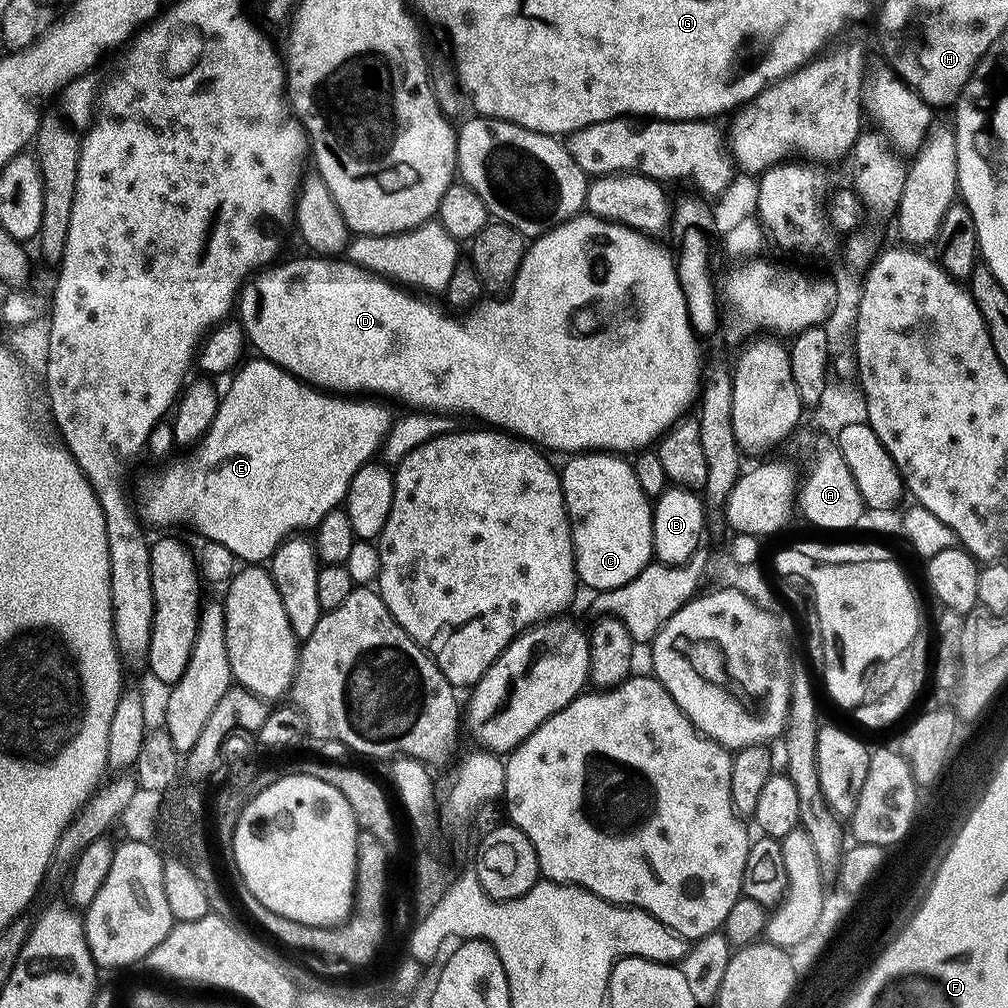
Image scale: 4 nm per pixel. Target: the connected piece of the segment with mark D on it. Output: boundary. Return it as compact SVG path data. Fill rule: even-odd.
M577 214L577 215L574 215L574 216L571 216L571 218L570 218L570 219L568 219L568 220L567 220L567 221L566 221L566 222L562 222L562 223L561 223L561 224L560 224L560 225L558 225L558 226L557 226L557 228L552 228L552 229L551 229L551 230L550 230L550 231L548 231L548 232L544 232L544 233L543 233L543 234L542 234L542 235L541 235L541 236L537 236L537 237L535 237L535 239L533 239L533 240L532 240L532 241L531 241L531 243L529 243L529 244L528 244L528 245L527 245L527 248L526 248L526 251L525 251L525 253L524 253L524 257L523 257L523 258L522 258L522 262L521 262L521 263L520 263L520 269L519 269L519 270L518 270L518 274L517 274L517 275L516 275L516 277L514 277L514 279L512 279L512 282L511 282L511 285L510 285L510 287L509 287L509 288L508 288L508 289L507 289L507 292L506 292L506 294L504 294L504 295L508 295L508 296L504 296L504 297L502 297L502 298L501 298L501 300L488 300L488 299L485 299L485 300L484 300L484 301L483 301L483 302L481 302L481 303L479 303L479 304L477 304L477 305L475 305L475 307L473 307L473 308L472 308L472 309L471 309L471 310L468 310L468 311L465 311L465 312L464 312L464 313L463 313L463 315L461 315L461 316L464 316L464 317L462 317L462 318L461 318L461 320L459 320L459 318L458 318L458 317L456 317L456 316L459 316L459 315L456 315L456 314L453 314L453 313L452 313L452 312L451 312L451 311L449 311L449 309L448 309L448 308L447 308L447 307L445 307L445 305L444 305L444 304L443 304L443 303L441 303L441 305L440 305L440 304L435 304L435 302L434 302L434 301L432 301L432 300L435 300L435 299L432 299L432 298L429 298L429 297L428 297L428 296L427 296L427 295L424 295L424 294L417 294L417 293L416 293L416 292L415 292L415 291L412 291L412 290L409 290L409 289L408 289L408 288L407 288L407 287L404 287L404 286L401 286L401 285L399 285L399 284L397 284L397 283L396 283L396 281L395 281L395 280L390 280L390 279L388 279L388 277L387 277L387 276L379 276L379 275L378 275L378 274L377 274L377 273L376 273L376 272L371 272L371 271L370 271L370 270L369 270L369 269L368 269L368 268L359 268L359 267L358 267L358 265L356 265L356 264L353 264L353 263L351 263L351 262L343 262L343 263L344 263L344 264L332 264L332 263L336 263L336 262L329 262L329 261L328 261L328 260L327 260L327 259L325 259L325 257L324 257L324 256L323 256L323 255L320 255L320 254L308 254L308 257L306 257L306 258L305 258L305 260L288 260L288 261L286 261L286 262L285 262L285 264L280 264L280 263L281 263L281 262L276 262L276 263L273 263L273 264L272 264L272 265L271 265L271 266L265 266L265 267L263 267L263 268L261 268L261 269L259 269L259 271L257 271L257 272L256 272L256 273L255 273L255 275L253 275L253 276L252 276L252 277L251 277L251 279L249 279L249 280L248 280L248 281L247 281L247 283L245 283L245 285L244 285L244 287L243 287L243 288L241 288L241 289L240 289L240 291L239 291L239 293L238 293L238 312L239 312L239 308L240 308L240 316L238 316L238 323L240 323L240 325L241 325L241 326L242 326L242 327L243 327L243 328L244 328L244 334L245 334L245 337L246 337L246 340L247 340L247 343L248 343L248 344L249 344L249 345L251 345L251 347L252 347L252 344L253 344L253 346L254 346L254 347L256 347L256 348L257 348L257 350L258 350L258 351L260 351L260 352L257 352L257 353L259 353L259 355L260 355L260 356L261 356L261 357L263 357L263 359L266 359L266 360L269 360L269 361L270 361L270 362L274 362L274 363L275 363L275 364L277 364L277 365L278 365L278 367L280 367L280 368L284 368L284 369L286 369L286 370L287 370L287 372L289 372L289 374L290 374L290 375L291 375L291 376L297 376L297 377L298 377L298 378L299 378L299 379L300 379L300 381L301 381L301 382L303 382L303 383L305 383L305 384L310 384L310 385L312 385L312 387L313 387L313 388L319 388L319 389L321 389L321 390L323 390L323 391L325 391L325 392L327 392L327 393L329 393L329 394L371 394L371 395L372 395L372 396L373 396L373 397L376 397L376 398L387 398L387 399L388 399L388 400L389 400L389 401L392 401L392 400L397 400L397 402L398 402L398 403L400 403L400 404L405 404L405 405L404 405L404 406L403 406L403 407L404 407L404 408L405 408L405 409L408 409L408 410L419 410L419 411L422 411L422 412L443 412L443 413L445 413L445 414L457 414L457 413L456 413L456 412L461 412L461 414L462 414L462 415L464 415L464 416L477 416L477 418L478 418L478 419L480 419L480 421L479 421L479 423L480 423L480 424L481 424L481 425L484 425L484 426L491 426L491 427L492 427L492 428L493 428L493 429L496 429L496 430L503 430L503 431L505 431L505 432L507 432L507 433L509 433L509 434L511 434L511 435L514 435L514 436L518 436L518 437L520 437L520 439L521 439L521 440L527 440L527 441L528 441L528 443L530 443L530 444L535 444L535 445L537 445L537 446L539 446L539 447L540 447L540 448L541 448L541 449L544 449L544 450L547 450L547 451L548 451L548 452L549 452L549 453L552 453L552 452L564 452L564 453L563 453L563 454L575 454L575 453L578 453L578 452L615 452L615 453L617 453L617 454L635 454L635 453L637 453L637 452L639 452L639 451L641 451L641 450L648 450L648 449L651 449L651 448L652 448L652 447L653 447L653 445L655 445L655 444L656 444L656 443L657 443L657 441L659 441L659 439L660 439L660 437L661 437L661 436L663 436L663 435L664 435L664 433L665 433L665 432L667 432L667 431L668 431L668 429L670 429L670 428L672 428L672 427L673 427L673 426L674 426L674 425L675 425L675 424L676 424L676 422L677 422L677 420L679 420L679 419L681 419L681 417L683 417L683 416L684 416L684 415L685 415L685 413L687 413L687 412L684 412L684 411L686 411L686 410L687 410L687 408L688 408L688 407L690 407L690 406L691 406L691 404L692 404L692 407L693 407L693 405L695 405L695 404L696 404L696 403L697 403L697 400L698 400L698 397L699 397L699 395L700 395L700 393L701 393L701 375L702 375L702 352L701 352L701 356L700 356L700 344L699 344L699 342L698 342L698 341L696 341L696 339L698 339L698 336L697 336L697 333L696 333L696 332L694 332L694 331L693 331L693 329L692 329L692 324L691 324L691 319L690 319L690 318L689 318L689 316L688 316L688 310L687 310L687 302L686 302L686 298L685 298L685 297L684 297L684 296L683 296L683 290L682 290L682 286L681 286L681 285L680 285L680 284L679 284L679 278L678 278L678 274L677 274L677 273L676 273L676 263L677 263L677 261L676 261L676 260L675 260L675 259L674 259L674 256L673 256L673 253L672 253L672 252L671 252L671 251L670 251L670 253L668 253L668 252L667 252L667 250L666 250L666 249L664 249L664 248L663 248L663 246L662 246L662 245L660 245L660 244L659 244L659 243L660 243L660 242L661 242L661 241L660 241L660 240L659 240L659 239L656 239L656 238L653 238L653 237L651 237L651 236L649 236L649 235L647 235L647 234L645 234L645 233L642 233L642 232L639 232L639 231L638 231L638 230L634 230L634 229L633 229L633 228L631 228L631 227L630 227L630 226L626 226L626 225L625 225L625 224L619 224L619 223L618 223L618 222L614 222L614 221L613 221L613 220L603 220L603 218L601 218L601 216L594 216L594 215L591 215L591 214Z

